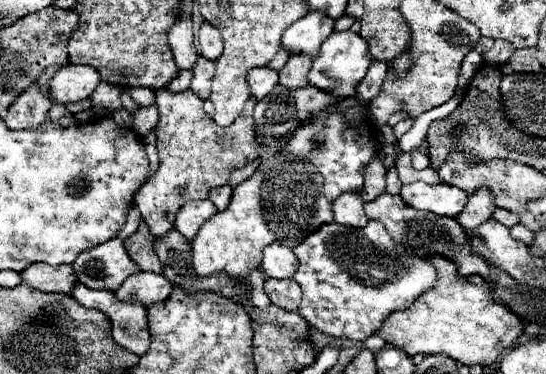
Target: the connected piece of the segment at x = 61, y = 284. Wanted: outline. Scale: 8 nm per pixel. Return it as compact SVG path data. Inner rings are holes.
M32 263L20 273L20 277L28 287L54 293L70 293L68 287L76 281L76 275L72 275L72 265L52 267L46 263Z

